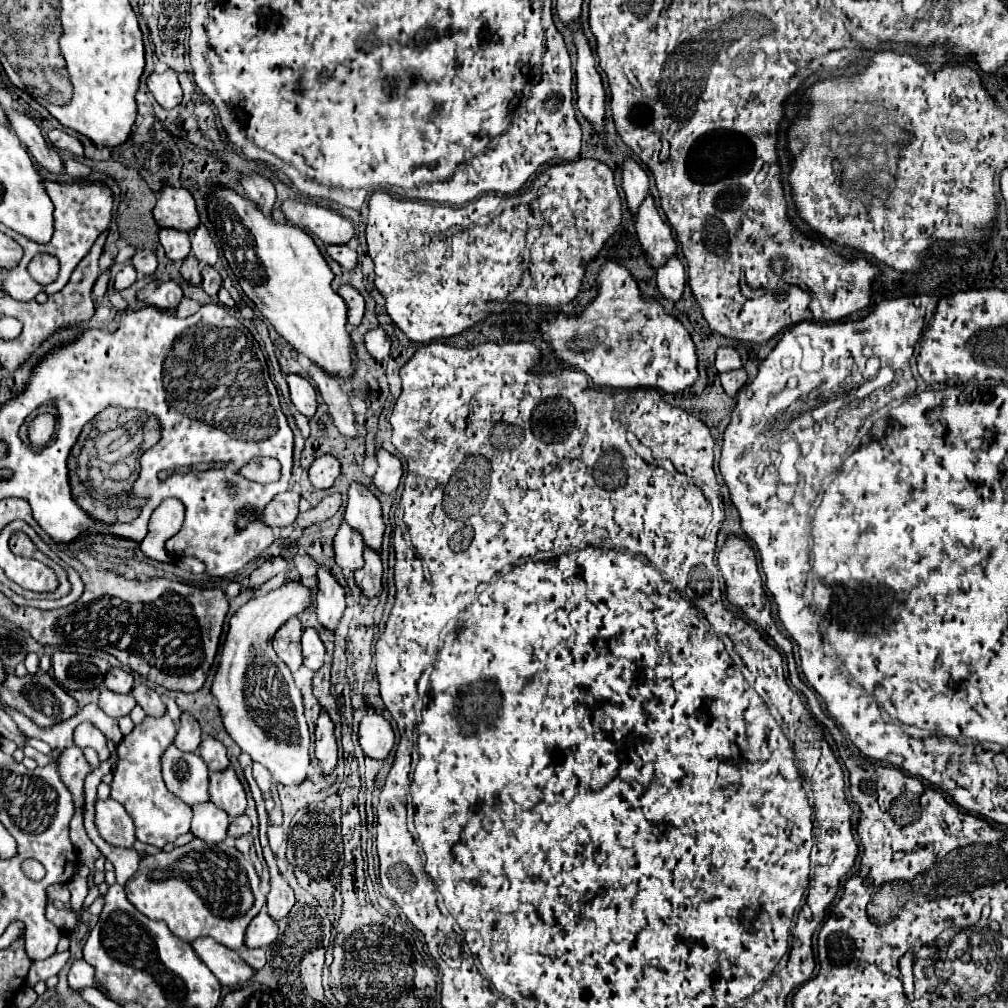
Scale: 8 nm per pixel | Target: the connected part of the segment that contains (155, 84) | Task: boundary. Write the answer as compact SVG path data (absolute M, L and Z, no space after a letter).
M165 71L165 73L153 73L147 79L149 91L153 93L153 97L157 99L157 103L163 109L173 109L181 103L181 85L177 81L177 73L175 71Z

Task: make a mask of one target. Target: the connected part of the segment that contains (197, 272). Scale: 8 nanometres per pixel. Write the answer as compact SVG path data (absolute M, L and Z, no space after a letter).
M191 255L181 263L181 277L185 281L189 281L191 285L199 285L201 283L201 263Z

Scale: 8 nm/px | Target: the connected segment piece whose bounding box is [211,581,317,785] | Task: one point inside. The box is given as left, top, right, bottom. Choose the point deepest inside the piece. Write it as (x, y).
(261, 707)

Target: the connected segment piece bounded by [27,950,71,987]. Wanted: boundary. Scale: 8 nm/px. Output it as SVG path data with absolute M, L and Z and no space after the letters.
M70 951L65 953L57 953L57 955L51 955L49 959L43 959L43 961L35 961L29 969L29 977L27 977L27 985L29 987L35 987L39 981L47 981L49 977L57 975L61 971L61 967L69 961Z

